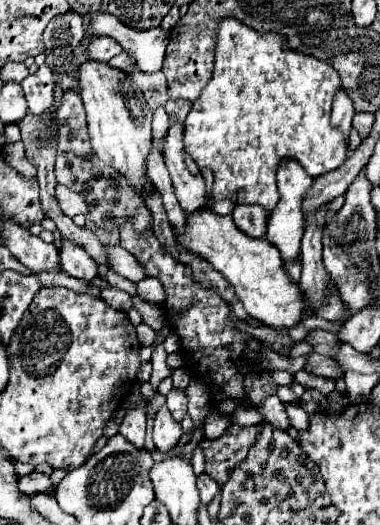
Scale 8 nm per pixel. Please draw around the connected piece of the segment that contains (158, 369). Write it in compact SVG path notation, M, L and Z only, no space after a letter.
M159 343L152 353L152 374L149 380L155 389L158 389L160 382L164 378L171 376L174 372L174 370L167 367L166 358L167 353L165 352L163 343Z

